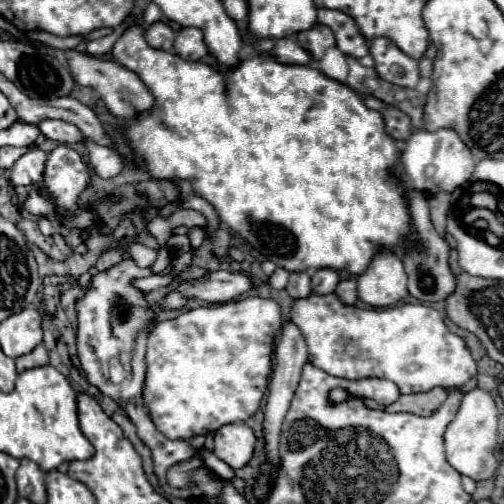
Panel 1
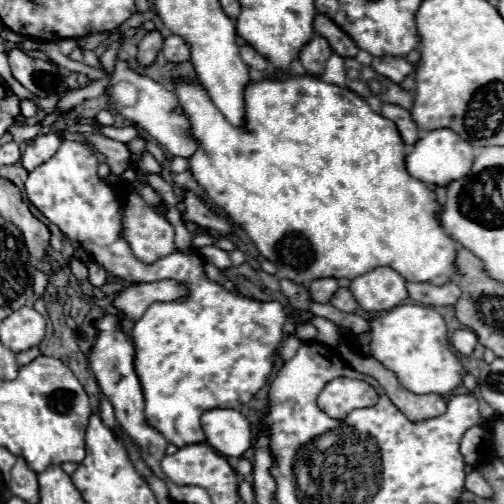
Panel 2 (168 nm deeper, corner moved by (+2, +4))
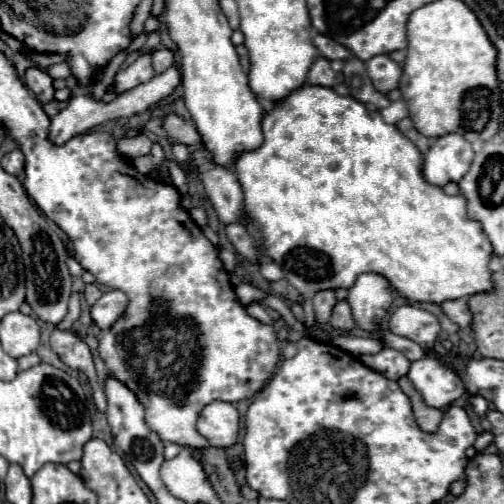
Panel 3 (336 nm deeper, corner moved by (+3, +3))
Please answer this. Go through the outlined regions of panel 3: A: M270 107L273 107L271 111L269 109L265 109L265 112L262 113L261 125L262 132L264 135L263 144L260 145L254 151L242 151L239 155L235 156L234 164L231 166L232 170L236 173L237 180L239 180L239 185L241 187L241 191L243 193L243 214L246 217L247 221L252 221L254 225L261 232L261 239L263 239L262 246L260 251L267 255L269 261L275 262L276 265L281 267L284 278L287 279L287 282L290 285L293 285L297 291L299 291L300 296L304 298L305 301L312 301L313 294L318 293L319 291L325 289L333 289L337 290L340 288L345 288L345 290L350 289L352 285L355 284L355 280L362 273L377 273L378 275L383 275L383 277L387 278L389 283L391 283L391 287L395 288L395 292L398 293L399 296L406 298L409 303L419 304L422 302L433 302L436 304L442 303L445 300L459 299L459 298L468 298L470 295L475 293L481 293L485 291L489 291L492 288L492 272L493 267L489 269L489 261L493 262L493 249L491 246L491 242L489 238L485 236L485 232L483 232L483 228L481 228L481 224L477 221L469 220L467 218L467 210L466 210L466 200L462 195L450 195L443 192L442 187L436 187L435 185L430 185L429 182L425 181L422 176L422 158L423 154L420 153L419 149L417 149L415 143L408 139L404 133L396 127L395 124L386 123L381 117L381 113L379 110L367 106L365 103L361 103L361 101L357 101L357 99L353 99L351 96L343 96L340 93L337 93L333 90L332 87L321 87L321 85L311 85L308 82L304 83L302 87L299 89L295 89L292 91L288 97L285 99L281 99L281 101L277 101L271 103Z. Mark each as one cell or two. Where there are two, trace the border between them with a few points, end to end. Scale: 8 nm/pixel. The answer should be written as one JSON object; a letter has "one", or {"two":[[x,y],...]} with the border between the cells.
{"A":"one"}

